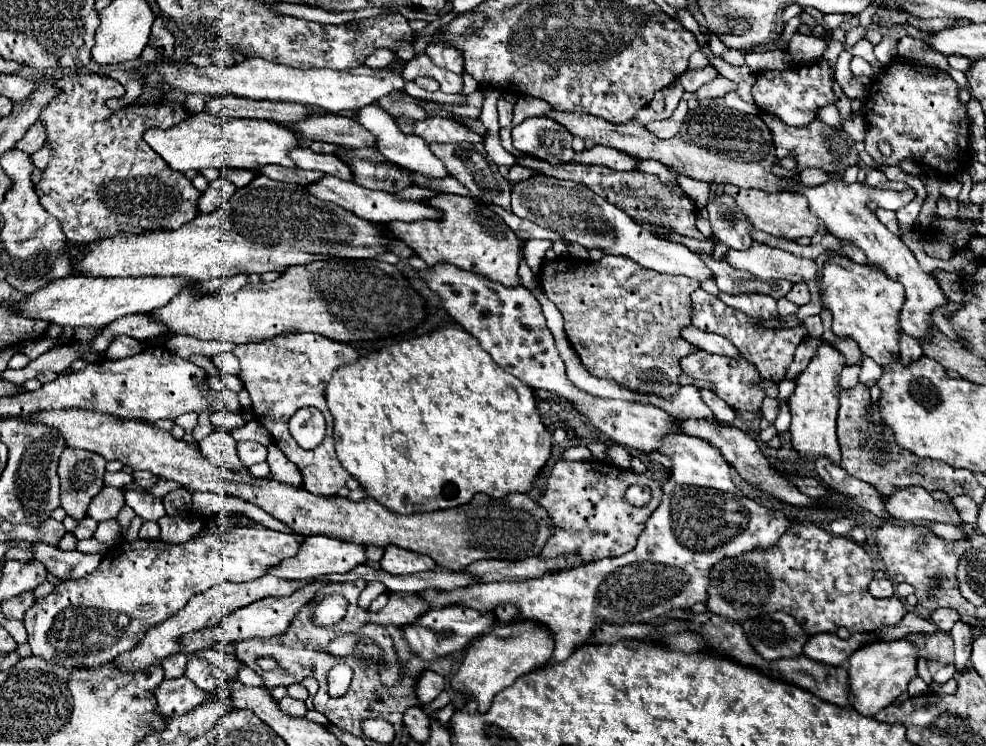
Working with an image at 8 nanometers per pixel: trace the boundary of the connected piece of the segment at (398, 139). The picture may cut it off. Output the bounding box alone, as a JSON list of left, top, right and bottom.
[356,106,450,178]

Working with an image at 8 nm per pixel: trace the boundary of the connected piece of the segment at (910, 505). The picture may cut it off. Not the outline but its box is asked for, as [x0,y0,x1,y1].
[884,486,964,526]

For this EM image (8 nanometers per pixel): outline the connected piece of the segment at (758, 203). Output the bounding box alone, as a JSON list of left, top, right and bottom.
[724,186,818,238]

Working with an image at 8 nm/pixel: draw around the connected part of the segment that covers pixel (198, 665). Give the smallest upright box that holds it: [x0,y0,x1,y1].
[186,656,228,692]

